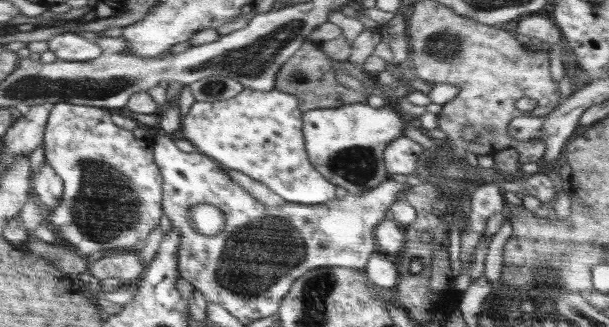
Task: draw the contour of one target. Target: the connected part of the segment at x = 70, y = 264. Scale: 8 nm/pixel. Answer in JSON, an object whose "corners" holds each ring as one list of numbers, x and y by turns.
{"corners":[[31,236,23,243,29,251,50,260,50,264,57,265,68,276,75,278,79,274,88,272,90,260,77,256,73,250,64,249]]}

